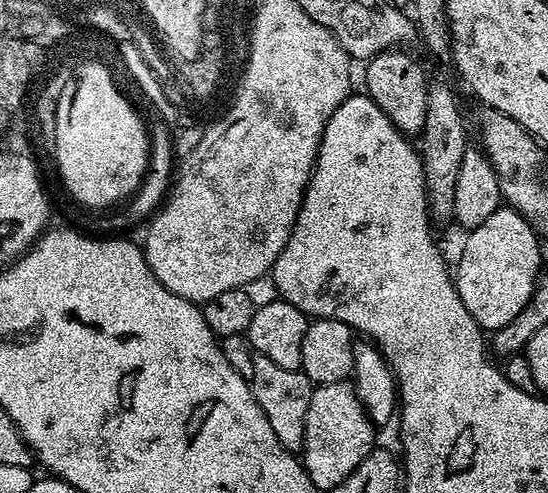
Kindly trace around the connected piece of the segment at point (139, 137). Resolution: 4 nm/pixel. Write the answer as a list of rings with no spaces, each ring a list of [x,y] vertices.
[[[87,60],[81,62],[77,66],[78,73],[74,77],[74,91],[73,93],[66,93],[63,95],[63,109],[60,114],[60,120],[57,123],[59,128],[56,129],[56,135],[52,138],[52,145],[54,145],[54,157],[58,160],[58,173],[62,176],[62,185],[73,196],[75,202],[85,202],[86,211],[96,211],[96,209],[110,209],[113,205],[121,206],[123,203],[129,202],[130,199],[137,193],[141,185],[141,177],[144,176],[148,170],[148,140],[146,141],[146,129],[144,121],[138,117],[138,113],[129,113],[126,109],[125,103],[120,103],[118,93],[110,86],[110,80],[114,78],[115,74],[111,72],[103,62]]]

